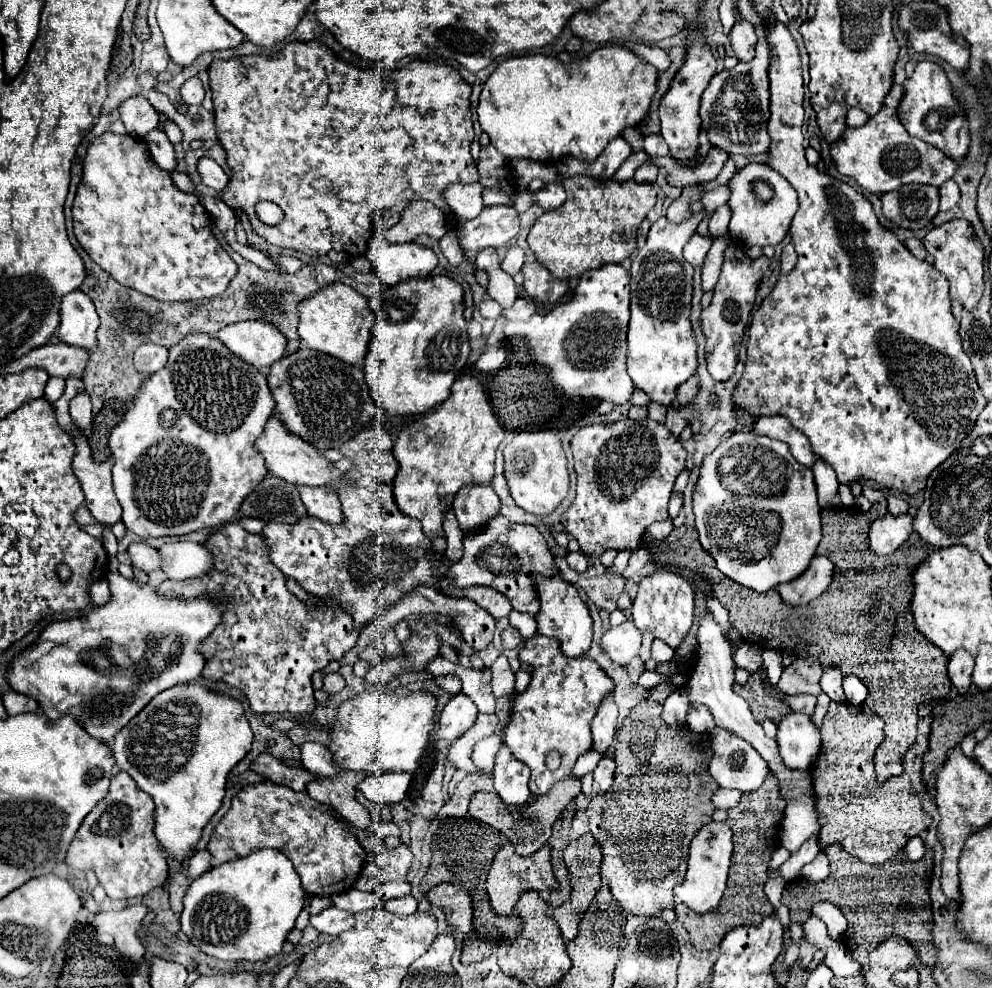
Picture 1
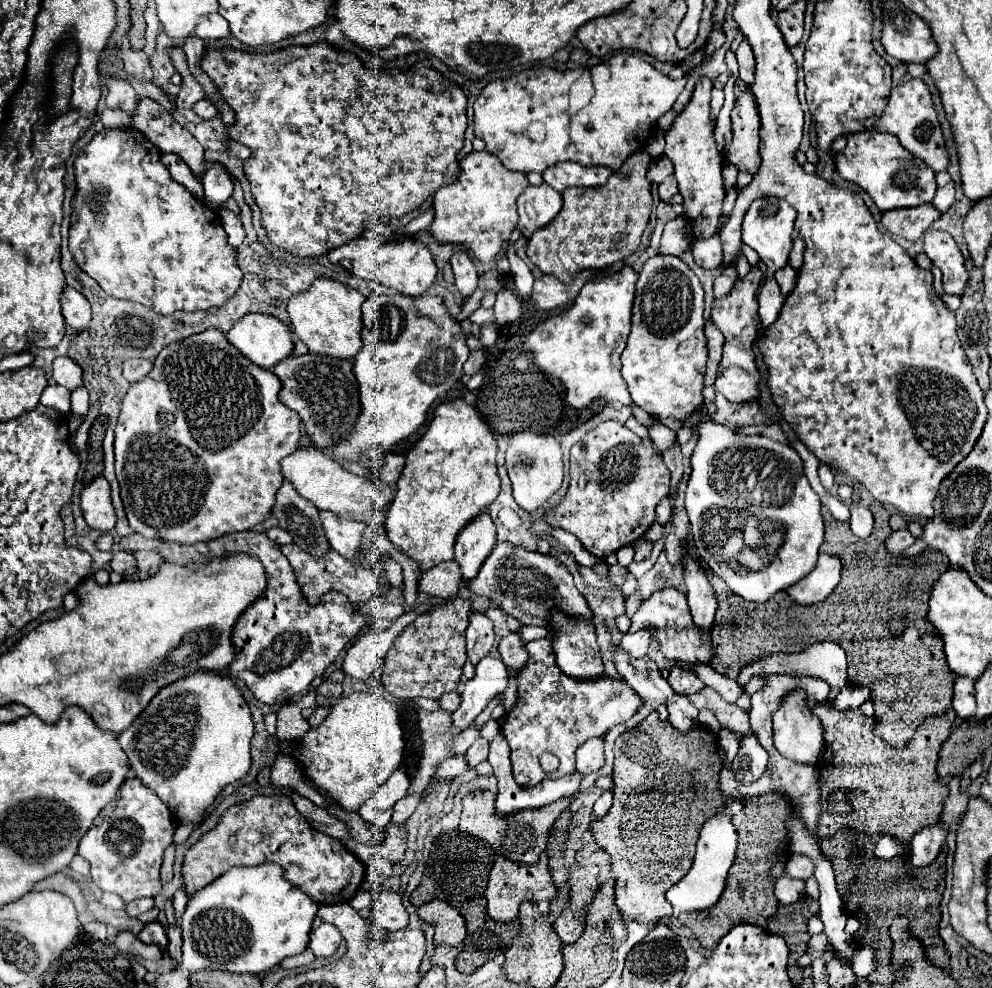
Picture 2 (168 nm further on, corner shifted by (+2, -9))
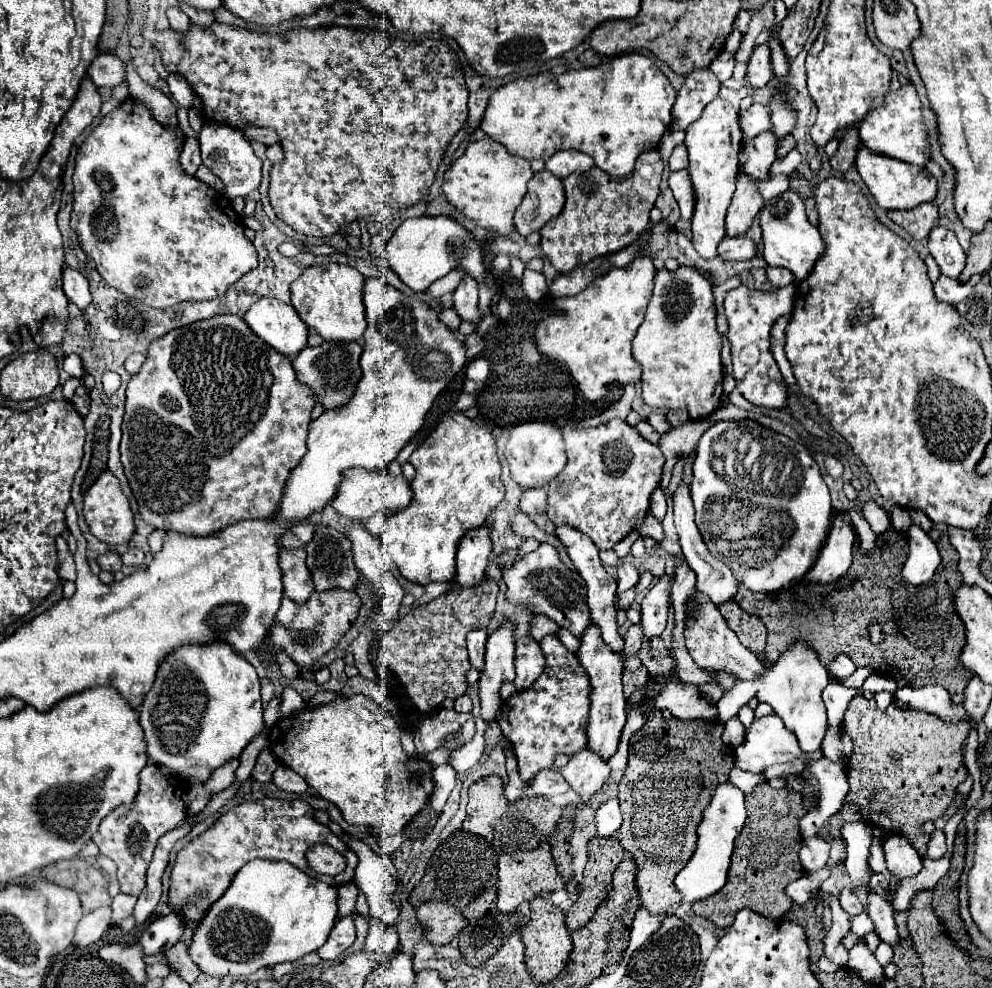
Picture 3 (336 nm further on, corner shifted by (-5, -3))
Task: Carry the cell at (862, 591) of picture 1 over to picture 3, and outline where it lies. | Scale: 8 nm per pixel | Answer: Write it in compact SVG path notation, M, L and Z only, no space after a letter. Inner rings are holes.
M889 528L877 536L877 546L865 556L857 552L855 544L853 566L845 574L845 578L853 580L851 588L833 590L825 596L795 590L785 598L769 598L767 594L755 594L739 586L735 600L741 600L741 608L747 614L759 616L767 626L767 662L779 658L795 640L807 640L819 652L823 666L837 658L837 654L845 654L857 666L873 666L877 674L893 678L897 686L939 684L947 688L953 704L961 704L963 690L973 678L973 672L965 670L959 660L965 646L965 626L961 626L961 618L957 618L953 606L953 592L963 584L963 576L957 570L957 550L951 546L949 536L943 534L939 540L941 564L935 576L921 586L903 582L901 568L905 554L905 536ZM871 622L877 622L885 634L881 644L869 640L867 626Z

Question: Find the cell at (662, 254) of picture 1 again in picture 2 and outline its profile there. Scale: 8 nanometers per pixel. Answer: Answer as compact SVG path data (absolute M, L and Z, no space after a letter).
M654 254L652 258L646 260L642 270L638 272L632 308L632 330L628 336L628 346L622 352L622 376L628 384L634 404L646 410L658 422L666 418L684 420L690 412L702 406L704 368L708 360L702 312L704 312L704 290L690 266L686 266L678 256L672 254Z

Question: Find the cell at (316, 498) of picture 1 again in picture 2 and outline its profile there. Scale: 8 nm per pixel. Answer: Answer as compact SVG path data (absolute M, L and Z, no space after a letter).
M320 510L320 520L330 546L338 550L344 558L354 562L358 548L362 544L362 532L366 526L356 520L342 520L334 516L334 512L322 512L322 510Z

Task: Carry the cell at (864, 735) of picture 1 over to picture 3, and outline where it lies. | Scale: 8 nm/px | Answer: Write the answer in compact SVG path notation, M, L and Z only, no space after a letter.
M857 696L845 712L843 728L855 746L847 764L847 778L851 786L847 802L857 804L869 824L887 832L893 830L905 836L927 836L923 824L945 814L957 794L957 786L969 776L963 764L963 744L971 726L967 722L945 724L937 714L925 710L901 710L895 704L891 704L885 712L879 712L875 700Z

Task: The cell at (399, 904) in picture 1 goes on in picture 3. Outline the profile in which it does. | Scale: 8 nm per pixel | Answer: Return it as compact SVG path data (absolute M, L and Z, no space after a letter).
M331 822L329 828L359 858L353 882L357 884L357 888L361 888L367 894L367 900L369 900L369 906L371 906L371 914L375 918L379 918L385 926L393 926L395 920L397 920L399 910L391 902L393 892L395 892L395 882L393 882L393 878L389 874L389 868L385 866L385 856L373 852L361 840L351 838L349 834L345 834L339 824Z

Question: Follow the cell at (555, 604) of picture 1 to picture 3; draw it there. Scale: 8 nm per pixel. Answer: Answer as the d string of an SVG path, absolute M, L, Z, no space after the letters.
M589 626L585 634L581 636L581 648L577 652L577 658L581 666L587 670L589 684L591 684L591 712L589 712L589 724L587 724L587 748L599 754L605 762L617 752L619 736L625 726L625 698L623 698L623 686L621 686L621 658L605 646L601 638L601 630L597 626Z

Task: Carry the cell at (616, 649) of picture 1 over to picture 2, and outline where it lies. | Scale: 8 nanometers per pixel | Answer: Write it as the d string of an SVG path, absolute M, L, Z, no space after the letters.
M636 632L636 634L624 634L618 648L622 648L634 658L642 658L646 656L648 644L650 644L650 632Z

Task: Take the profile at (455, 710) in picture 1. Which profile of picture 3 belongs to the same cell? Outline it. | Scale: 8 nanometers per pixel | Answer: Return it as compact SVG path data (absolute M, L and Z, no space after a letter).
M503 620L495 632L489 634L485 644L485 670L479 680L481 718L495 718L501 698L499 688L503 682L515 680L515 622Z

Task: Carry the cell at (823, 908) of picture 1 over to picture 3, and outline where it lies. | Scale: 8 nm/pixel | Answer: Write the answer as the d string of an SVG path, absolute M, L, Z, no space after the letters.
M863 912L863 914L859 914L859 916L853 916L851 930L853 930L853 934L857 934L857 936L865 936L865 934L869 934L869 932L877 932L877 930L875 930L875 924L873 924L873 920L869 918L867 912Z

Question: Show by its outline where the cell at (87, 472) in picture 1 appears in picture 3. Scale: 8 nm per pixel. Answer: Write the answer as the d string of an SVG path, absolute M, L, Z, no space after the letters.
M105 472L97 482L85 492L85 506L83 506L83 516L85 522L89 524L89 530L95 538L99 538L105 544L127 544L133 538L135 532L135 522L133 522L133 512L129 506L129 500L125 498L121 484L113 474Z

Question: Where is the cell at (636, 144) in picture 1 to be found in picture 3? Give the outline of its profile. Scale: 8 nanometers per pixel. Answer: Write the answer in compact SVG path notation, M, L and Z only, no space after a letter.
M649 150L645 154L641 154L641 158L637 158L635 170L633 174L629 174L627 178L613 178L609 174L605 174L603 170L599 170L597 166L589 168L587 172L573 172L563 180L563 188L565 188L565 208L563 212L553 218L549 224L543 226L541 230L541 248L545 250L545 256L549 258L549 262L559 270L559 272L571 272L579 262L589 262L593 258L605 256L605 254L613 254L625 246L629 246L631 242L635 242L639 238L639 234L647 228L649 224L649 212L657 200L659 194L659 184L661 184L661 172L663 172L663 160L659 156L657 150Z

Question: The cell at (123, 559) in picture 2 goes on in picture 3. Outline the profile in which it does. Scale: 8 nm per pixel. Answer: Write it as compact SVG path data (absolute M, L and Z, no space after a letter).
M105 552L105 554L101 554L101 556L97 558L97 564L99 564L101 570L107 570L107 572L117 572L117 570L121 570L121 566L123 566L121 556L115 554L115 552Z

